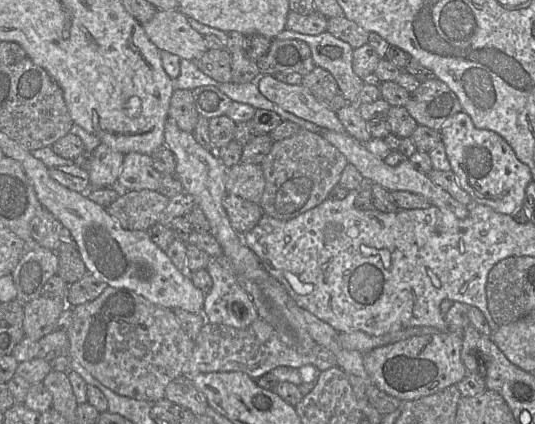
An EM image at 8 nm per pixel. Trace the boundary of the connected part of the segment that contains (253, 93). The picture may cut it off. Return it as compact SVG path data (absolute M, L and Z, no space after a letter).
M259 73L255 77L255 81L246 83L235 83L226 82L220 83L217 87L221 92L223 92L232 101L239 103L246 103L253 106L255 109L266 109L277 113L282 120L288 120L294 122L300 126L301 129L308 130L313 133L319 133L321 135L321 128L312 122L304 120L294 114L283 110L281 107L275 103L268 100L258 89L257 82L264 76L269 74Z

